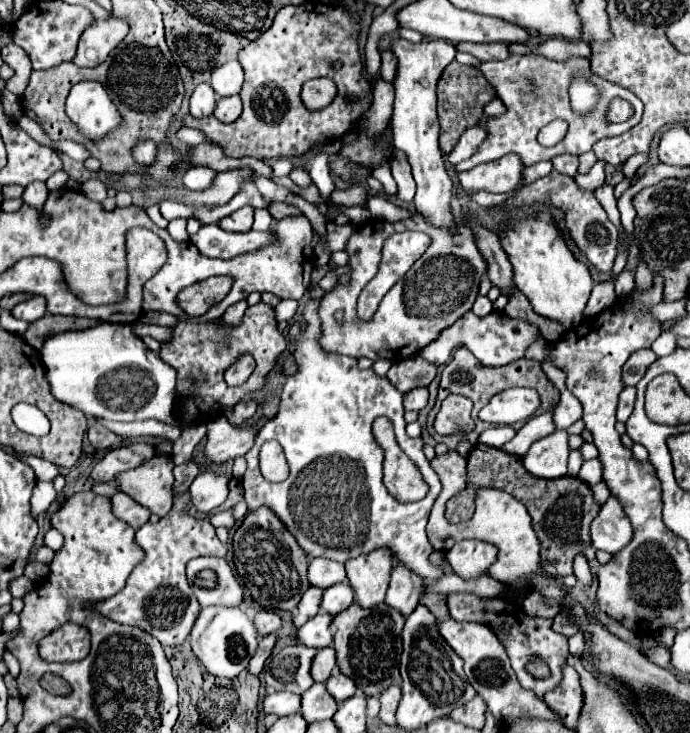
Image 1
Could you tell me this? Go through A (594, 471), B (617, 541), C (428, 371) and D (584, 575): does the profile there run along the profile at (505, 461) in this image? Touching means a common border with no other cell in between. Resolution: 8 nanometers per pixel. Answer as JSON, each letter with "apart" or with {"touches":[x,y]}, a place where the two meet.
{"A":{"touches":[584,481]},"B":{"touches":[590,525]},"C":"apart","D":{"touches":[573,562]}}

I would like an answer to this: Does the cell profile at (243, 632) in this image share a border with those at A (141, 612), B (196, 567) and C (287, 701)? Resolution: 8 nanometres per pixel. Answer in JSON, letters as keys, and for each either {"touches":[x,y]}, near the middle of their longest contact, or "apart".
{"A":{"touches":[194,623]},"B":{"touches":[214,605]},"C":"apart"}

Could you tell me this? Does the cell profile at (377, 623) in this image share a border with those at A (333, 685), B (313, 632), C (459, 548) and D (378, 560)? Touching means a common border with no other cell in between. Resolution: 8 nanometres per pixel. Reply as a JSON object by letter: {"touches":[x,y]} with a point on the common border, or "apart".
{"A":{"touches":[349,677]},"B":{"touches":[332,630]},"C":"apart","D":{"touches":[367,608]}}

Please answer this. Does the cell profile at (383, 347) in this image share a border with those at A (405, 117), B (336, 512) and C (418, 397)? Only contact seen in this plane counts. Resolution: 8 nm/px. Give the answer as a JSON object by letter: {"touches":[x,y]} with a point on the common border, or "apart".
{"A":{"touches":[432,223]},"B":{"touches":[321,336]},"C":"apart"}

